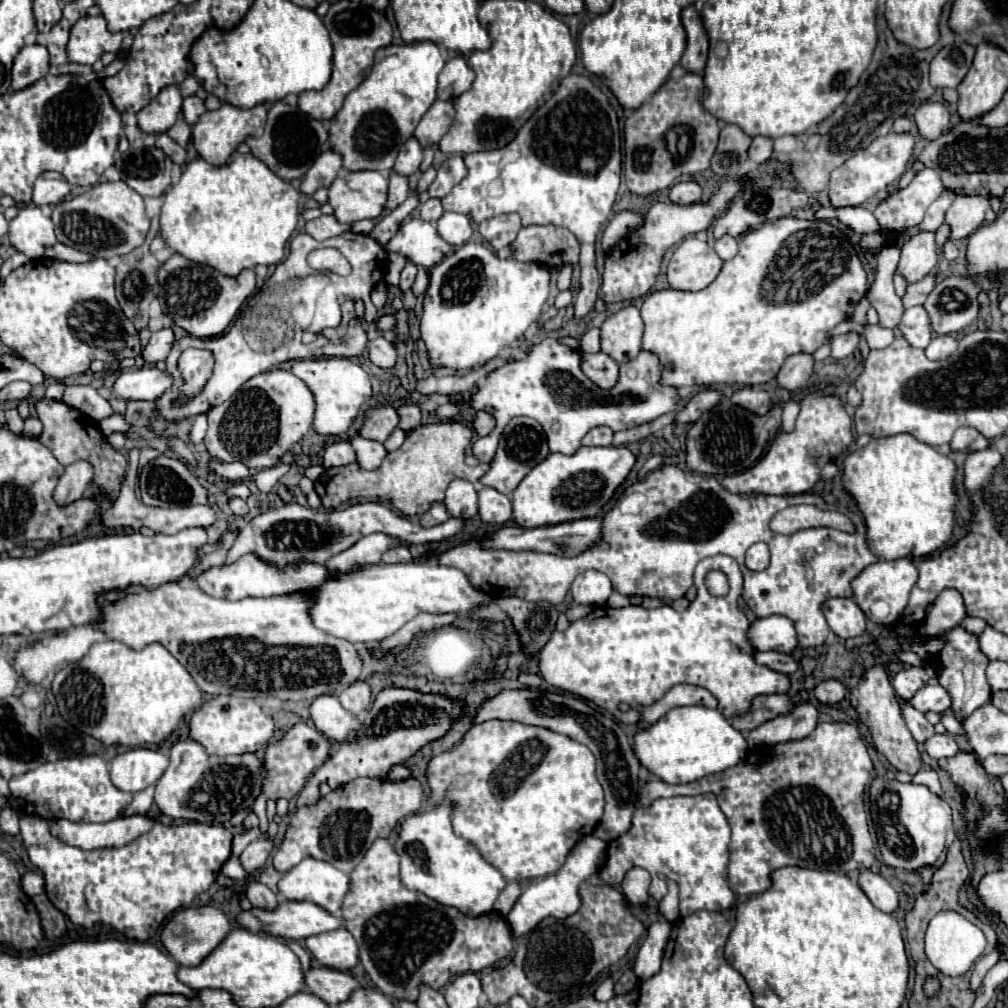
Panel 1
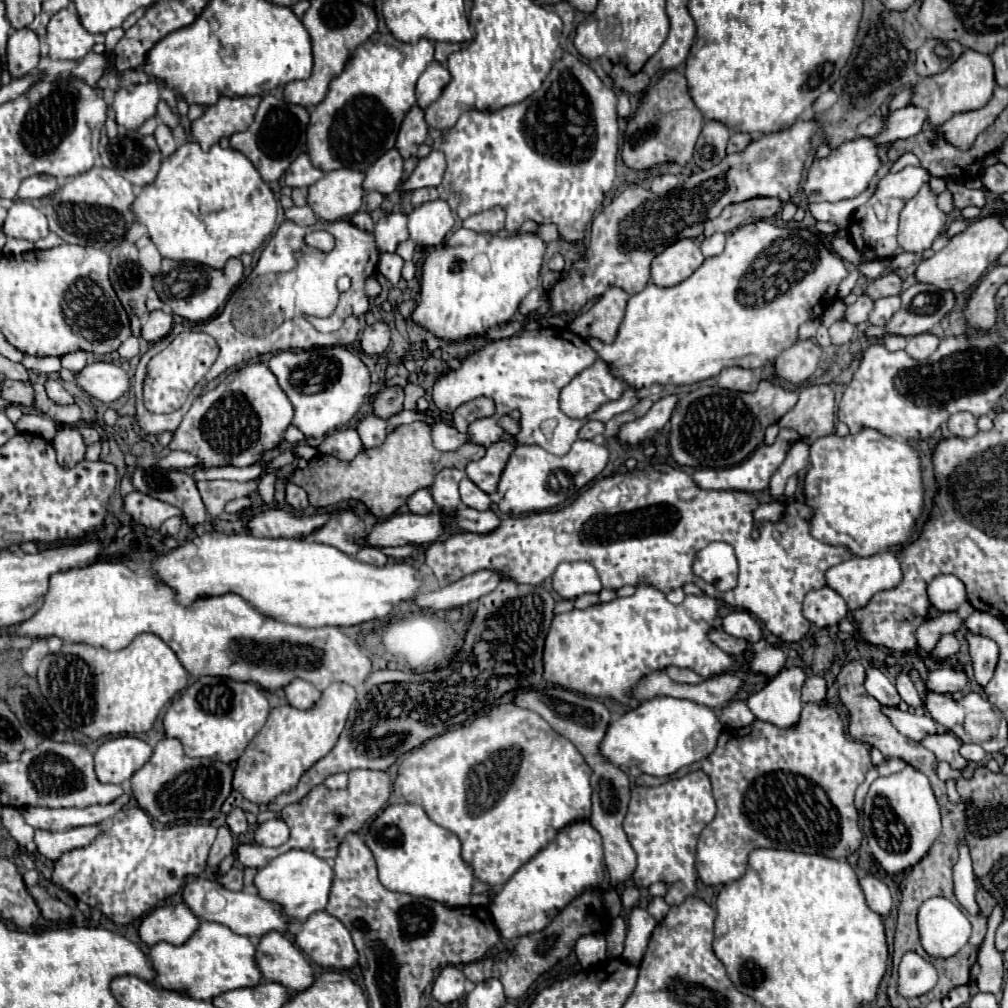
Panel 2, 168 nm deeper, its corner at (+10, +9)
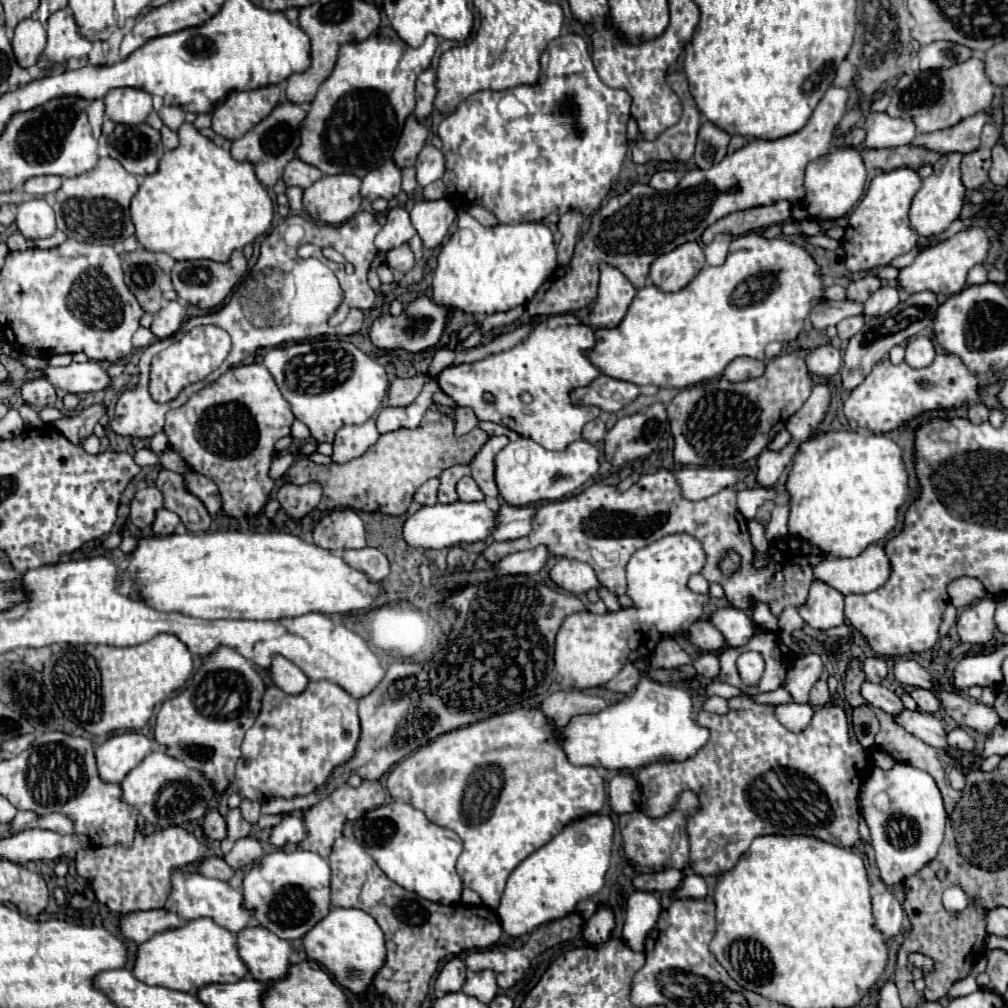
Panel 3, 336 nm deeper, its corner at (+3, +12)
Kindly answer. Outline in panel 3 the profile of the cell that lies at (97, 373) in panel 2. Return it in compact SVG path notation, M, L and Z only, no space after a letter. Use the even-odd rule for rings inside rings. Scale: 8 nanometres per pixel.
M19 356L19 360L31 370L41 370L53 386L59 386L71 394L97 392L111 386L111 376L95 360L87 360L85 364L71 362L65 368L53 368L47 360L33 358L33 356Z

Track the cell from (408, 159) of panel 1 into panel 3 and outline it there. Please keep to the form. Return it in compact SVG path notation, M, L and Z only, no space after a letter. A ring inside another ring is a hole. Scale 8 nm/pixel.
M389 160L383 166L371 170L363 178L361 194L369 200L375 200L375 198L391 200L399 192L401 192L401 168L393 160Z

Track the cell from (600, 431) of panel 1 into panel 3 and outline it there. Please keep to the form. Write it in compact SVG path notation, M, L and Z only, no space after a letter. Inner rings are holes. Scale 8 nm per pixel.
M595 418L595 420L591 420L591 422L587 422L583 426L583 438L587 442L599 442L599 440L603 440L605 432L607 432L607 428L605 428L605 422L601 418Z

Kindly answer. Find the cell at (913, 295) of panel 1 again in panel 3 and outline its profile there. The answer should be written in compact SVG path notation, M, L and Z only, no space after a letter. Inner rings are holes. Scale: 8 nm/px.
M867 274L855 282L851 282L847 286L847 294L849 294L849 300L855 300L855 302L865 302L873 292L877 292L881 288L881 280L873 274Z

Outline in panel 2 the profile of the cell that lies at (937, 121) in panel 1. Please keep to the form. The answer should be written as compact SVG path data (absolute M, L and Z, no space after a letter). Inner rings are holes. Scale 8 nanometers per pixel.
M908 105L904 109L888 113L888 117L884 119L882 131L876 137L872 137L872 141L876 145L888 145L898 139L914 137L916 133L922 131L924 123L926 123L926 111Z

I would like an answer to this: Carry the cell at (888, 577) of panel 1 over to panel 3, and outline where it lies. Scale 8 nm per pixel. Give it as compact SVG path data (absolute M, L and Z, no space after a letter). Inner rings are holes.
M869 546L857 558L827 558L815 566L815 578L841 594L867 594L889 580L891 562L883 546Z

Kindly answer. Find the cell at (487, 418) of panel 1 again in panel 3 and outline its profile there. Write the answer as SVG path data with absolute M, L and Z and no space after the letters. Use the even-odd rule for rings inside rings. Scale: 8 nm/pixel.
M455 408L455 434L463 436L479 424L475 412L471 408Z

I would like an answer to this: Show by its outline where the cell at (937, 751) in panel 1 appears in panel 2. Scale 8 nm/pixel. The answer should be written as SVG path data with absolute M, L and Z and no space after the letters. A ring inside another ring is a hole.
M882 705L882 713L888 715L892 725L906 737L920 741L924 735L936 733L936 721L930 715L912 715L908 711L902 711L900 707L888 707Z

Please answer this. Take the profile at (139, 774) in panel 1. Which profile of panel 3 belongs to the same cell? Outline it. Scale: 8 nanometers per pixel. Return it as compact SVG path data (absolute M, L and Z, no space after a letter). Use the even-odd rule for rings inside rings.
M137 732L115 734L105 740L97 750L99 776L105 782L123 782L125 774L137 766L151 750L151 740Z

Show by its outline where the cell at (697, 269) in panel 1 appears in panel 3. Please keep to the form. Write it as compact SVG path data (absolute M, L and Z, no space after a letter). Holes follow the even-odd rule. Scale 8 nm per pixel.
M687 242L677 246L675 250L671 250L669 254L661 254L653 264L651 264L651 280L659 290L665 292L677 292L683 286L687 286L691 282L691 278L705 266L705 254L703 248L697 242Z

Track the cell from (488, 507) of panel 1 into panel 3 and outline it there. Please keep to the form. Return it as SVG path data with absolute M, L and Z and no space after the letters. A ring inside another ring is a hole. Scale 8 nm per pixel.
M465 476L457 482L457 494L459 494L459 500L463 500L463 502L481 502L481 500L485 500L485 494L481 494L477 482L473 482L471 476Z

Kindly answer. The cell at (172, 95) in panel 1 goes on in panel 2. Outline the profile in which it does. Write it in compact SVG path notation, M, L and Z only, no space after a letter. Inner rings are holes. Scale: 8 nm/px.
M156 81L136 83L120 89L112 101L116 123L126 129L138 129L146 119L156 115L158 101L160 89Z

